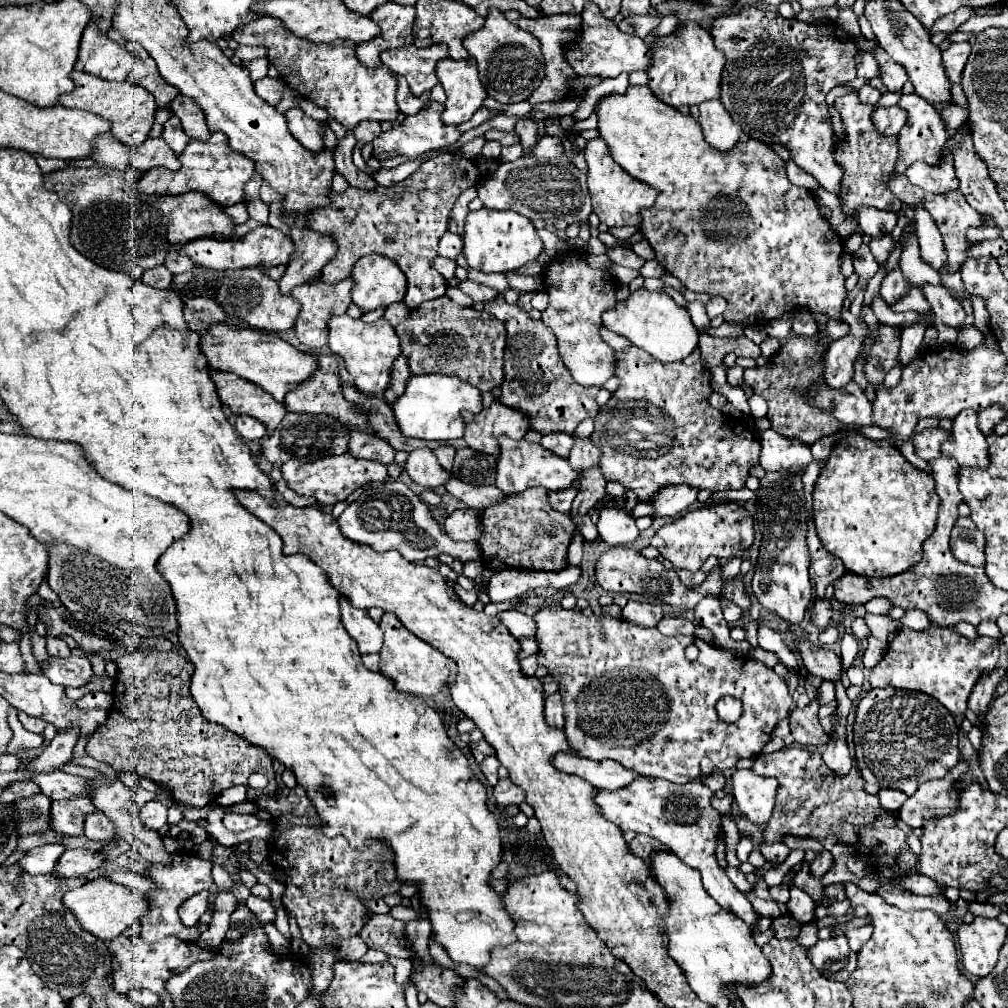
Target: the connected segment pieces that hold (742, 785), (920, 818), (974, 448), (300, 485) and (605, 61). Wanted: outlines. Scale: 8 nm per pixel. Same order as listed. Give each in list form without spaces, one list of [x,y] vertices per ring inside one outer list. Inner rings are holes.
[[[738,769],[730,777],[730,787],[736,805],[750,823],[768,823],[774,809],[774,795],[778,781],[756,775],[752,769]]]
[[[960,761],[944,779],[922,783],[918,791],[906,799],[906,803],[898,811],[898,817],[912,829],[918,829],[926,819],[950,815],[958,805],[958,791],[954,789],[954,781],[962,777],[966,769],[968,765]]]
[[[964,409],[952,419],[950,441],[942,445],[942,453],[954,457],[964,467],[986,467],[988,443],[978,429],[976,413],[972,409]]]
[[[350,453],[344,455],[332,455],[318,459],[314,463],[300,463],[296,459],[290,459],[282,465],[282,473],[290,489],[294,489],[298,495],[308,495],[314,497],[320,505],[334,505],[338,501],[348,499],[360,485],[366,481],[384,481],[386,479],[386,465],[378,461],[368,461],[368,459],[356,459]],[[304,465],[308,465],[304,469]]]
[[[586,3],[582,11],[582,39],[568,49],[566,61],[574,67],[578,75],[598,75],[598,77],[616,77],[620,73],[646,71],[652,61],[650,47],[632,33],[622,33],[612,19],[606,19],[598,5]]]

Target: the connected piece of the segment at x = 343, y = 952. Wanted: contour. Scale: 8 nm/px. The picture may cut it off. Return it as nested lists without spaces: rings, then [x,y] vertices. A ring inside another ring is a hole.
[[[356,935],[342,940],[337,949],[337,960],[359,961],[368,951],[367,945]]]

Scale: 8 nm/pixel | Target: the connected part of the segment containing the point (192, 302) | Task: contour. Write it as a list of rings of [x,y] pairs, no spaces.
[[[192,297],[184,305],[184,319],[192,331],[206,335],[206,329],[210,329],[212,323],[222,323],[226,319],[226,313],[212,299]]]

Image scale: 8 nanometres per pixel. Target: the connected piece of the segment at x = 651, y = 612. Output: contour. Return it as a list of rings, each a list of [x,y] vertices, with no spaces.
[[[628,601],[628,605],[622,609],[622,617],[632,621],[632,623],[644,625],[644,627],[656,627],[658,621],[664,617],[664,611],[658,605]]]

